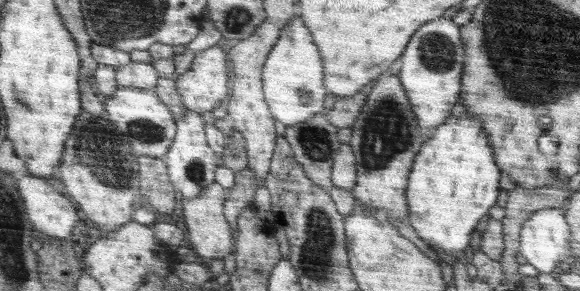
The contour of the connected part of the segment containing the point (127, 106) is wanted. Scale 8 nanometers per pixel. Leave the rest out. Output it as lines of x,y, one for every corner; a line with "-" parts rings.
119,86
103,103
106,114
116,127
124,132
128,142
135,149
136,155
164,158
174,142
174,133
178,133
178,125
174,125
174,113
154,90
137,89

